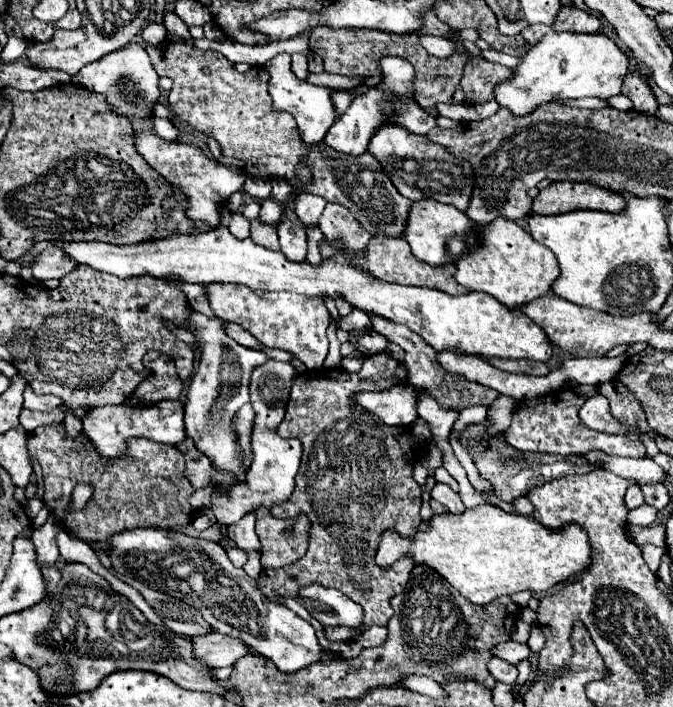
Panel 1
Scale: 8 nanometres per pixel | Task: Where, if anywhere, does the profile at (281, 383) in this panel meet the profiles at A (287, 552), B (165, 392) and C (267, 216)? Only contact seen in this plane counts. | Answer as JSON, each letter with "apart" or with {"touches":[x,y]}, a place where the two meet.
{"A":{"touches":[263,506]},"B":"apart","C":"apart"}

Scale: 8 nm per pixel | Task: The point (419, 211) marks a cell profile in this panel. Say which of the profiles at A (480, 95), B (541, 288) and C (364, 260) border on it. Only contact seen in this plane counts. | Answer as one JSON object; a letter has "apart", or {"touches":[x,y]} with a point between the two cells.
{"A":"apart","B":{"touches":[475,237]},"C":{"touches":[419,259]}}

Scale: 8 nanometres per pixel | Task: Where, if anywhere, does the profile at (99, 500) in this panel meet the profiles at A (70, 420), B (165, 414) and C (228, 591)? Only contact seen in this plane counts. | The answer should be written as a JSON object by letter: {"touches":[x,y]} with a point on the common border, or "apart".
{"A":{"touches":[67,432]},"B":{"touches":[125,444]},"C":{"touches":[143,528]}}

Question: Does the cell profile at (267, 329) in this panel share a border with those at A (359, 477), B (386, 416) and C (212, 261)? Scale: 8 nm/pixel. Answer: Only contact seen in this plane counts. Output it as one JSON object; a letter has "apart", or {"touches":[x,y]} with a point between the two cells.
{"A":{"touches":[314,368]},"B":"apart","C":{"touches":[263,291]}}

